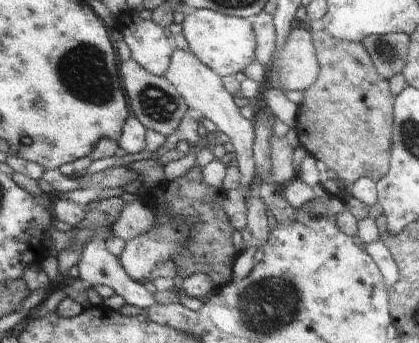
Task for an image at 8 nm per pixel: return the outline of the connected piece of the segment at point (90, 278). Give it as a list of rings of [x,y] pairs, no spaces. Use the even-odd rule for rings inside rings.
[[[110,226],[98,227],[96,238],[84,247],[82,258],[77,264],[83,284],[90,287],[105,284],[122,296],[128,304],[138,308],[152,308],[158,303],[157,293],[148,292],[144,282],[135,281],[125,271],[118,256],[108,250],[107,240],[104,240],[102,232],[109,229]]]

